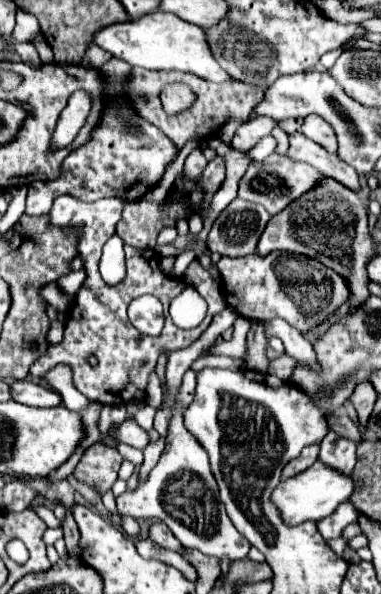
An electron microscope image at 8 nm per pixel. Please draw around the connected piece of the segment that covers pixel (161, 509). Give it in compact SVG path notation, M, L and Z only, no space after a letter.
M178 412L168 422L166 448L162 460L152 468L150 476L134 490L126 490L116 498L120 514L132 518L158 518L172 534L184 544L184 548L196 548L208 556L228 556L230 560L242 560L248 556L250 542L234 528L226 516L224 504L218 496L218 484L212 476L208 454L204 448L186 432L184 414Z

